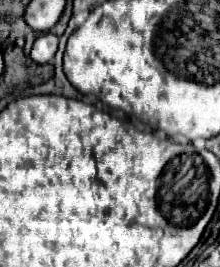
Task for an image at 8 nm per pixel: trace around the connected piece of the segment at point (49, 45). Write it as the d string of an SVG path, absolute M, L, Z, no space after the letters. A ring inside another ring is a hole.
M47 32L39 36L31 48L31 60L37 64L47 64L57 52L57 36Z

